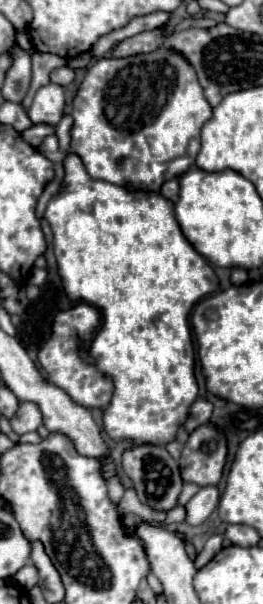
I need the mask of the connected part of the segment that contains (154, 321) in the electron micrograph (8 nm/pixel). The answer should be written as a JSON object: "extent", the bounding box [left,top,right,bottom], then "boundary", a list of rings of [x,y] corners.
{"extent":[44,152,218,444],"boundary":[[[74,152],[66,154],[64,172],[66,174],[64,174],[62,186],[60,186],[58,194],[48,202],[44,218],[48,220],[52,234],[54,234],[54,254],[56,254],[56,262],[58,262],[58,274],[62,276],[66,294],[72,300],[82,300],[82,302],[94,304],[102,312],[102,328],[98,330],[98,334],[94,336],[94,342],[90,344],[90,354],[94,356],[98,370],[112,376],[112,380],[114,380],[114,396],[112,396],[110,406],[104,410],[104,430],[114,440],[132,440],[134,444],[144,444],[144,442],[166,444],[170,440],[174,440],[178,426],[186,420],[188,408],[196,400],[196,394],[198,394],[198,384],[194,378],[194,348],[192,348],[192,336],[190,336],[190,326],[188,326],[188,314],[202,296],[218,290],[218,278],[216,278],[214,270],[210,268],[210,264],[206,262],[206,258],[200,256],[194,250],[194,246],[182,236],[182,230],[178,228],[178,220],[174,216],[174,204],[170,200],[166,200],[164,196],[160,196],[158,192],[152,192],[152,190],[128,190],[126,186],[110,184],[104,180],[94,180],[86,172],[82,158]]]}

